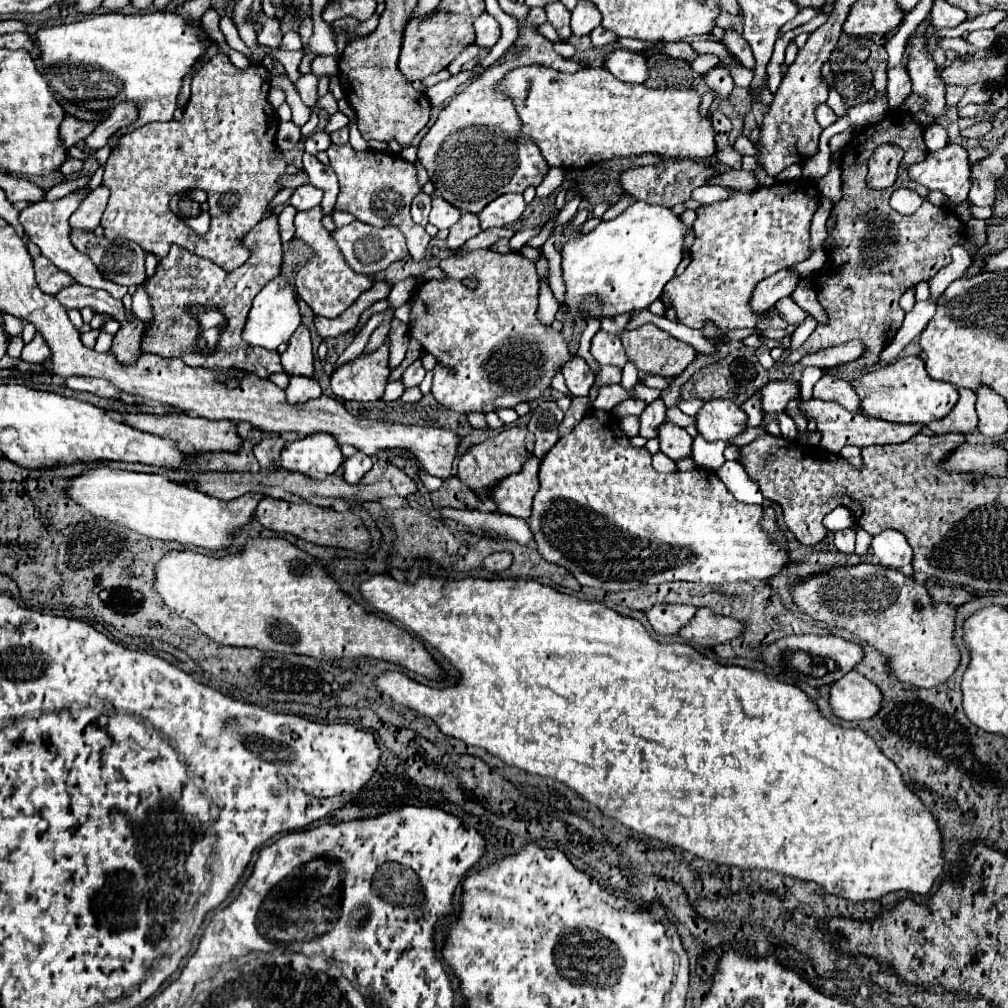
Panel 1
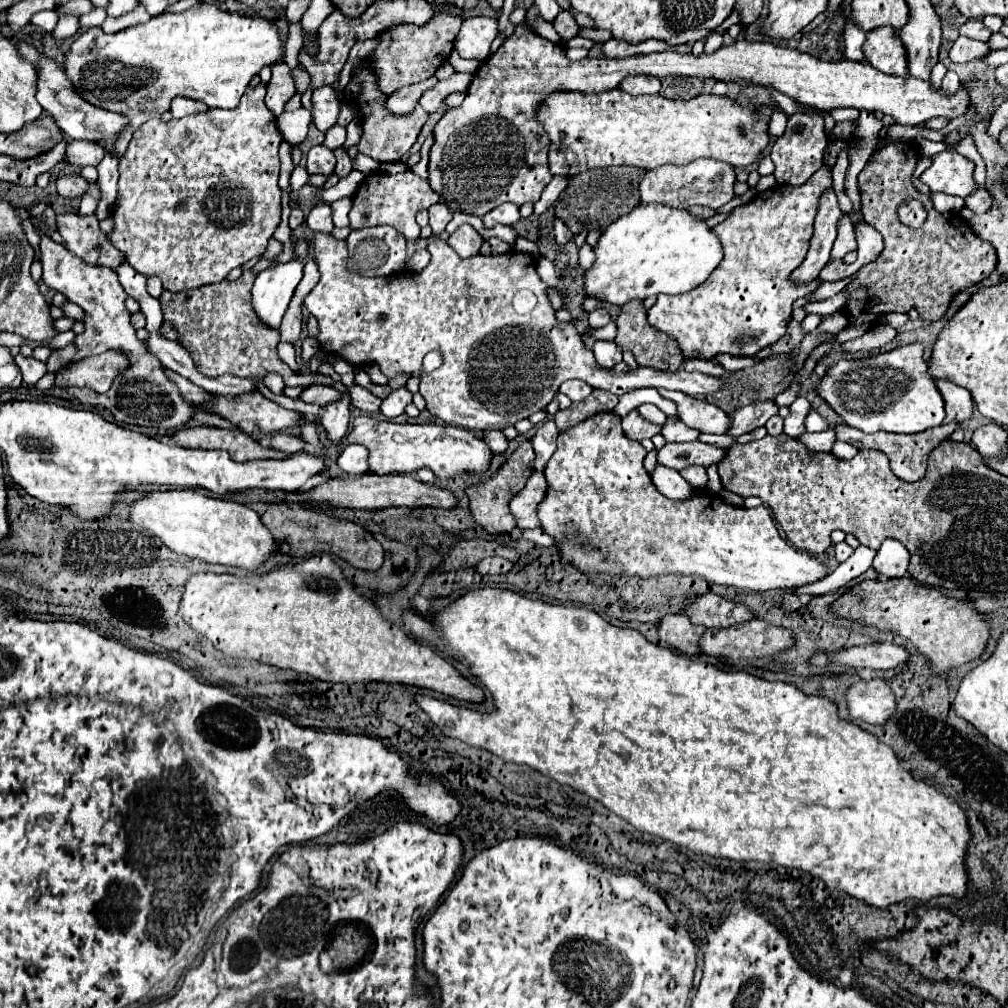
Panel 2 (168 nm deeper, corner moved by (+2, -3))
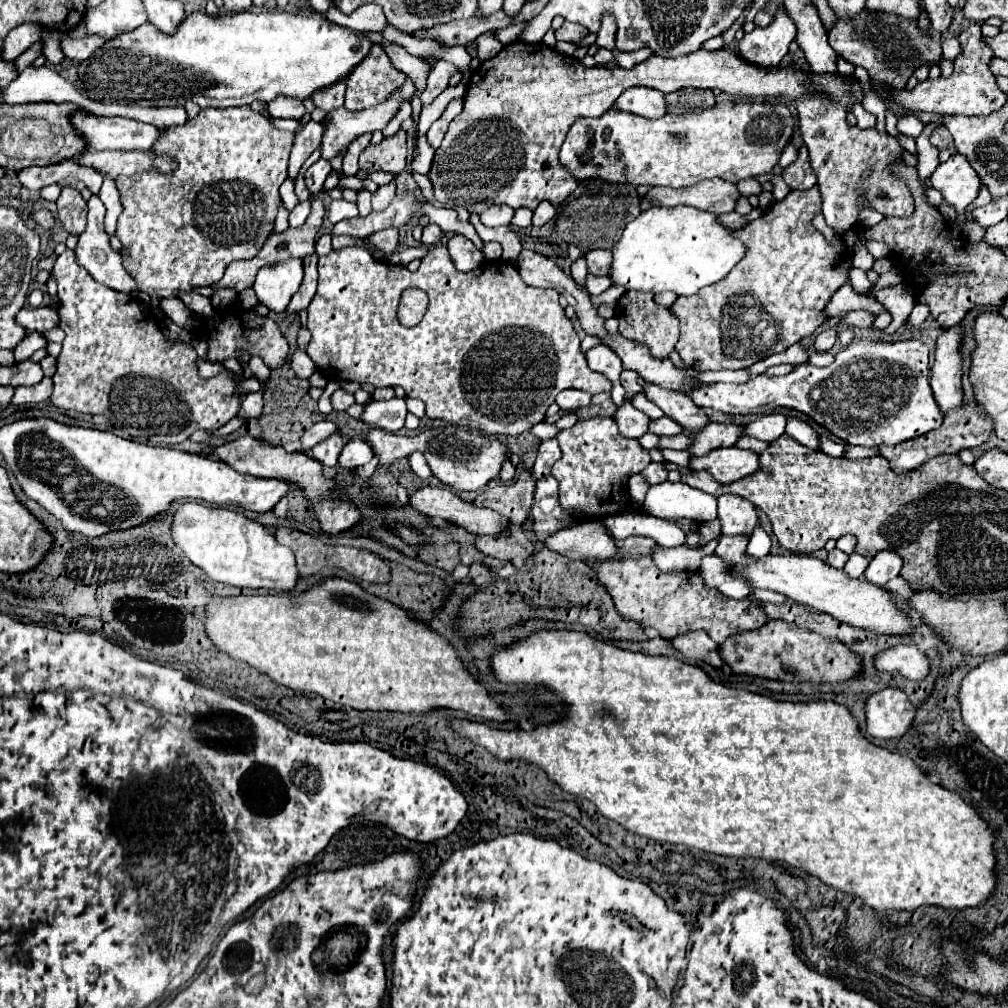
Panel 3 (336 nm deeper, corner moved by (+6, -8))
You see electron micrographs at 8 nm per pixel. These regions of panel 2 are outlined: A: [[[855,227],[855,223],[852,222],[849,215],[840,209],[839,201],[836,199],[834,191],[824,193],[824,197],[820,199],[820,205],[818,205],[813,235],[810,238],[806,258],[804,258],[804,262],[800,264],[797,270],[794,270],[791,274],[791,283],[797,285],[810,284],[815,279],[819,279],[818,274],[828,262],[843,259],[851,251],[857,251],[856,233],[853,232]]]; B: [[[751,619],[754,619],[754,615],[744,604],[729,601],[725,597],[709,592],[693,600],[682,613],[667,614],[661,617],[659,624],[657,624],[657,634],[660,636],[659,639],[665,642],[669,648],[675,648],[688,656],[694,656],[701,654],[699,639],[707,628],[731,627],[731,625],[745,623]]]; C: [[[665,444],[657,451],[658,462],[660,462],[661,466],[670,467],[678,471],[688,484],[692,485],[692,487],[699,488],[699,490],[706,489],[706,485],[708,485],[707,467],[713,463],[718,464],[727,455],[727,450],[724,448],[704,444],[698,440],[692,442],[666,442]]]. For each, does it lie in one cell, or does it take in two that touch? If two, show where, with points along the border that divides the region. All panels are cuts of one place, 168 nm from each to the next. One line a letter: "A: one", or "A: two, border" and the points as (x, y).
A: two, border (843, 212), (836, 223), (836, 234), (831, 244), (829, 261)
B: two, border (682, 612), (694, 623), (703, 624), (707, 627)
C: two, border (706, 467), (695, 463), (685, 466), (679, 472)

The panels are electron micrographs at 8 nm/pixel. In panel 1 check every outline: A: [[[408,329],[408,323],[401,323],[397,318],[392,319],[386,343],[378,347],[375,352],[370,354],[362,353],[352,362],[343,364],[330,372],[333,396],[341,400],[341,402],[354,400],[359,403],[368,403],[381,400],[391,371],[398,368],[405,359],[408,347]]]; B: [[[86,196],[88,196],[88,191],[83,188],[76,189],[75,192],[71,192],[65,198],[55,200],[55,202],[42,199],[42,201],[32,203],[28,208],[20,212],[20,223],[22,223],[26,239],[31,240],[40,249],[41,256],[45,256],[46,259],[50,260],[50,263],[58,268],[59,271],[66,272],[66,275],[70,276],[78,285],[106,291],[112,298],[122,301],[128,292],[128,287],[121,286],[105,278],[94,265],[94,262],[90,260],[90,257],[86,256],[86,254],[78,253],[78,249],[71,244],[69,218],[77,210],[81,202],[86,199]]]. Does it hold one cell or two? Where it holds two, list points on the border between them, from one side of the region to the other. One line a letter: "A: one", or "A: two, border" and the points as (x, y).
A: two, border (387, 341), (387, 367), (390, 371)
B: one

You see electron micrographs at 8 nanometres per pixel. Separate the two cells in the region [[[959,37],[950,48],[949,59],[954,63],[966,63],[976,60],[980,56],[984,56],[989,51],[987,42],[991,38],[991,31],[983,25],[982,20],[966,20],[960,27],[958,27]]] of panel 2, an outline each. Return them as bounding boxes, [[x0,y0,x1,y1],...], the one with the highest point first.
[[958,20,991,42],[949,36,989,63]]

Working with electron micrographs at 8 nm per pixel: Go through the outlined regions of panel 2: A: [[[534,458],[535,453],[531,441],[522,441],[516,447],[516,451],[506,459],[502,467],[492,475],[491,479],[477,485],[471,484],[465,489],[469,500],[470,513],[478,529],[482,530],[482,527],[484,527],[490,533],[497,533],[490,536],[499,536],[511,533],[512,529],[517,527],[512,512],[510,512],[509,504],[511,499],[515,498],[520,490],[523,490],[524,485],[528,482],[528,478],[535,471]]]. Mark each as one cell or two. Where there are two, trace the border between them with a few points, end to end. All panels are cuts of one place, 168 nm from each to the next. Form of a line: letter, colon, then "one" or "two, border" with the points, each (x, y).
A: one

